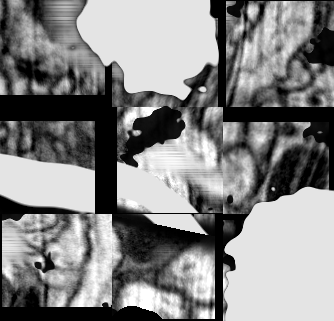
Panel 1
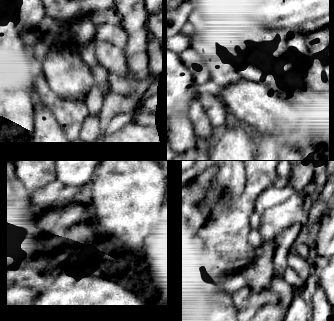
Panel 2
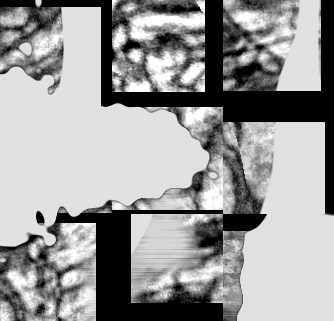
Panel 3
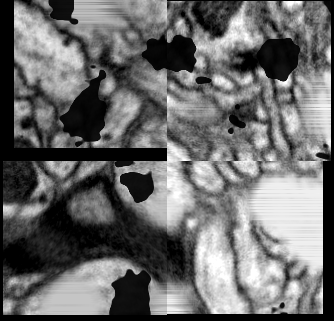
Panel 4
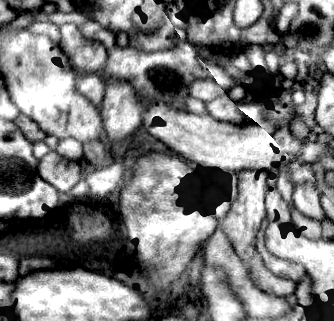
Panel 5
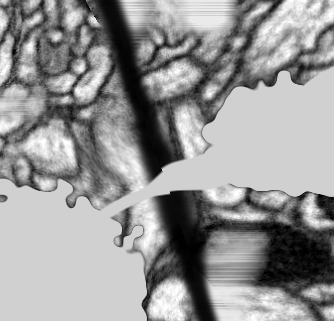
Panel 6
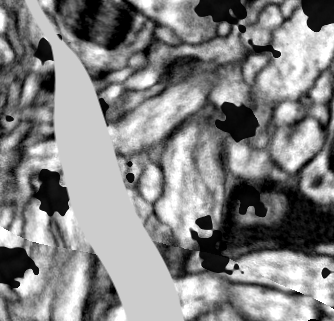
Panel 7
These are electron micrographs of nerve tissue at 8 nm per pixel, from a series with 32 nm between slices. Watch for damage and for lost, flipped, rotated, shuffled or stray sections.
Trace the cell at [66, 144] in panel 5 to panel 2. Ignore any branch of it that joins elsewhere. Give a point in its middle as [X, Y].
[182, 139]

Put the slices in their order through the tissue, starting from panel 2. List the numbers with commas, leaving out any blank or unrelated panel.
2, 6, 1, 4, 3, 7, 5

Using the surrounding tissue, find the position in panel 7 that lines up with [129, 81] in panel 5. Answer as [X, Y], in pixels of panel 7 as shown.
[218, 65]

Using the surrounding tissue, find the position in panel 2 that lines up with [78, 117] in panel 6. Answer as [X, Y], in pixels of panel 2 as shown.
[34, 42]

